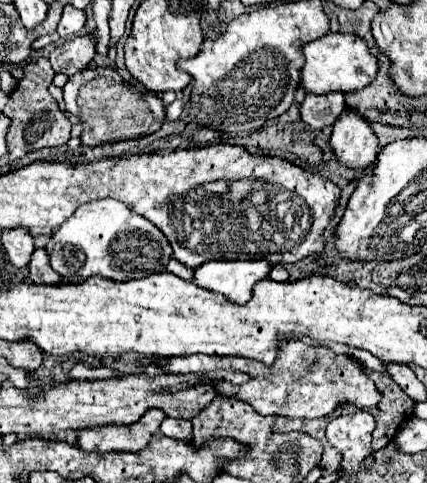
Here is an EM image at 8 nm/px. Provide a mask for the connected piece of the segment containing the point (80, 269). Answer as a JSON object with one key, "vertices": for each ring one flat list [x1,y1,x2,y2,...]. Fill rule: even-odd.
{"vertices":[[106,198,82,204,74,216,66,220,50,238,48,256,52,268,68,284,82,284,96,274,108,280,126,282,164,272,172,248,152,222,128,210,122,202]]}

